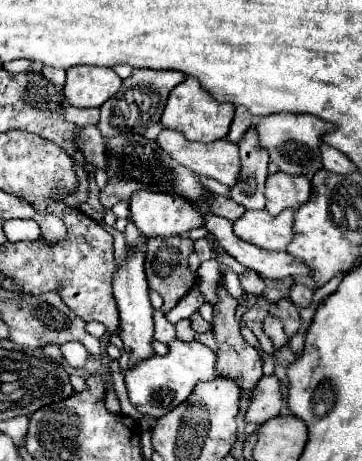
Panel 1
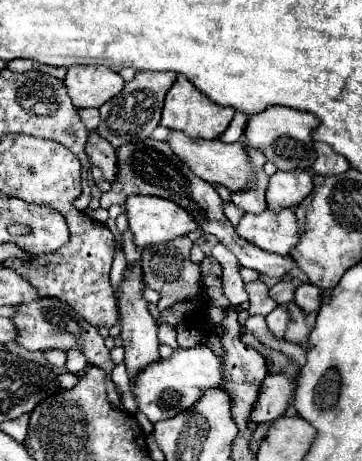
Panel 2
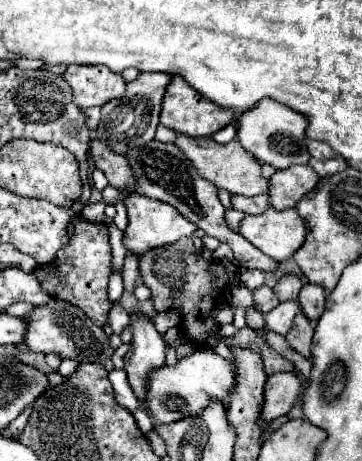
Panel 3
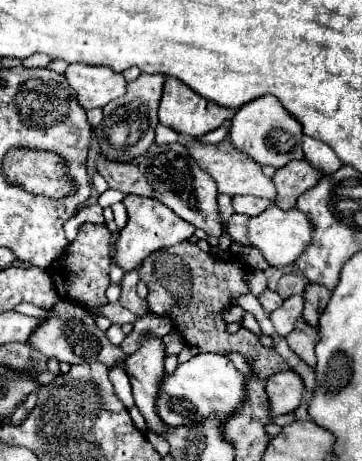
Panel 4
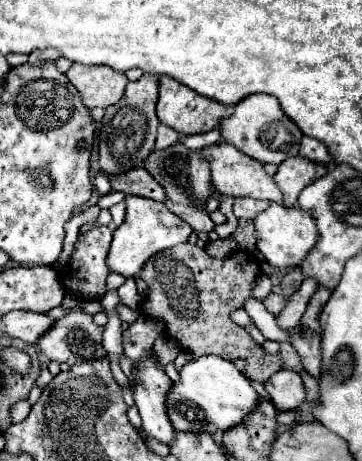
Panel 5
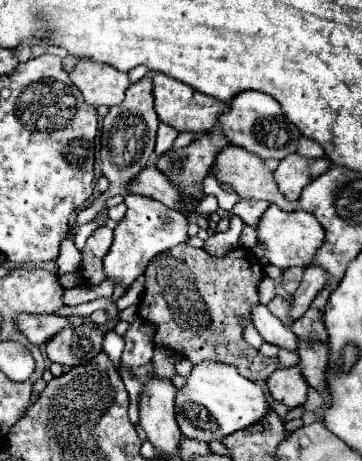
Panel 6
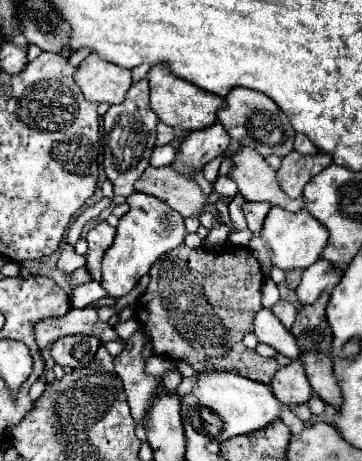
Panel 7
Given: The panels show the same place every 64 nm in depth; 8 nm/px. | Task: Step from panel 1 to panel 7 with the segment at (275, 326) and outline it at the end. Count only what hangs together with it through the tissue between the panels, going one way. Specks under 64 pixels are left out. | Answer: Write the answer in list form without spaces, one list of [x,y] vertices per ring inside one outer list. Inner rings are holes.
[[[318,258],[302,274],[302,282],[296,288],[300,304],[312,304],[324,290],[332,290],[342,278],[342,270],[332,266],[332,262]]]

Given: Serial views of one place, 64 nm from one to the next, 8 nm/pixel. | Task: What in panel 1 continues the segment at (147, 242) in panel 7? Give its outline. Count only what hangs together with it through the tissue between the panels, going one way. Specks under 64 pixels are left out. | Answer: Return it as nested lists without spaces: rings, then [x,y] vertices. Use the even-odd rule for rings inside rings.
[[[134,192],[130,198],[132,222],[144,238],[170,238],[202,226],[200,212],[180,200],[160,192]]]

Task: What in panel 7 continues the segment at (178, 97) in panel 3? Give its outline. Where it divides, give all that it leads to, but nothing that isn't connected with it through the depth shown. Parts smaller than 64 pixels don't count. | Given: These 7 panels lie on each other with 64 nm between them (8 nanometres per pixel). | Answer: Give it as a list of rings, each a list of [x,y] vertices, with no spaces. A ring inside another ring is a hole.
[[[156,64],[148,72],[150,82],[150,108],[156,112],[158,120],[182,130],[202,130],[216,122],[216,112],[224,106],[224,100],[212,92],[198,88],[196,84],[174,76],[166,64]]]

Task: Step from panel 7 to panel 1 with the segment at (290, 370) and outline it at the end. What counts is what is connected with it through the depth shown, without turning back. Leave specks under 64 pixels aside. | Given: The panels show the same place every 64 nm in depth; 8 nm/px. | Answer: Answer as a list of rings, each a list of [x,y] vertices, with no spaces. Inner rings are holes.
[[[262,376],[260,384],[256,386],[256,392],[250,396],[250,406],[246,410],[244,420],[254,422],[256,426],[264,424],[270,418],[276,418],[284,406],[284,392],[282,382],[272,376]]]

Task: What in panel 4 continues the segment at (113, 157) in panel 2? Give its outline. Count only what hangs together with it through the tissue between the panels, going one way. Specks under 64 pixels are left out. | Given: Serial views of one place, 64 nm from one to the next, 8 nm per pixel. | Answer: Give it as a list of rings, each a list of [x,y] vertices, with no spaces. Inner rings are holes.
[[[98,154],[98,172],[114,190],[154,198],[154,186],[146,182],[144,174],[134,164],[104,164],[104,158]]]

